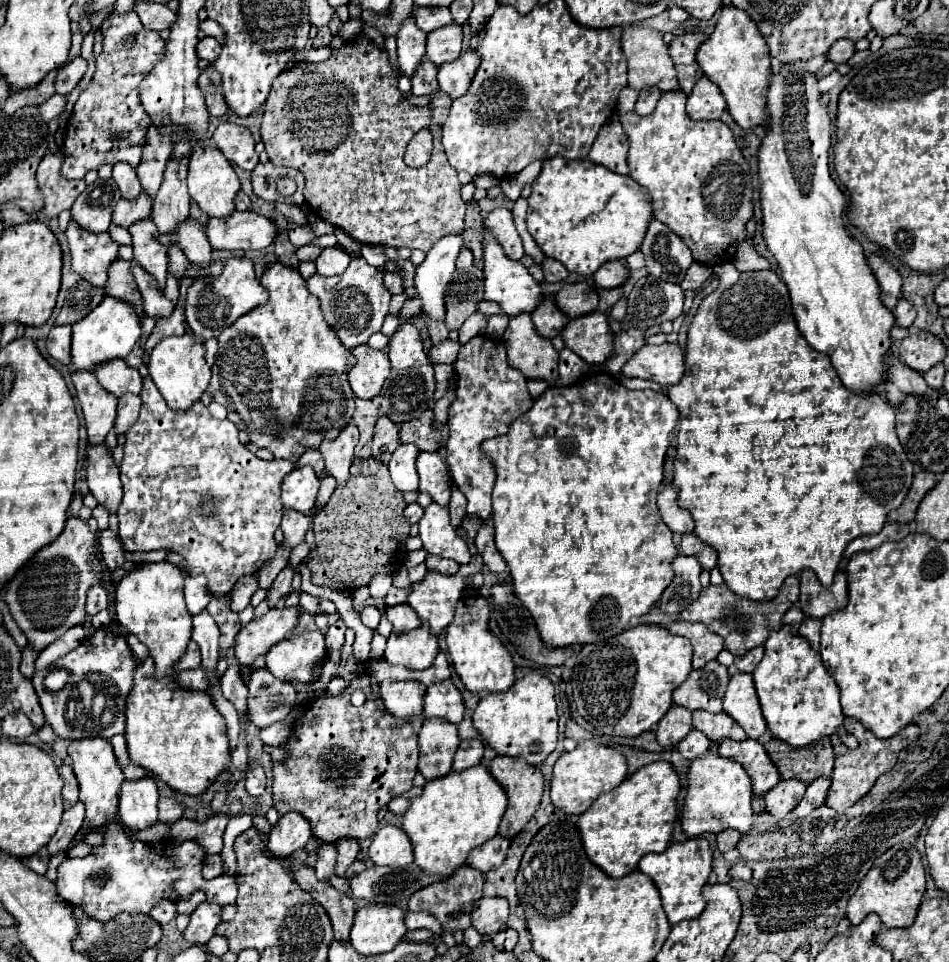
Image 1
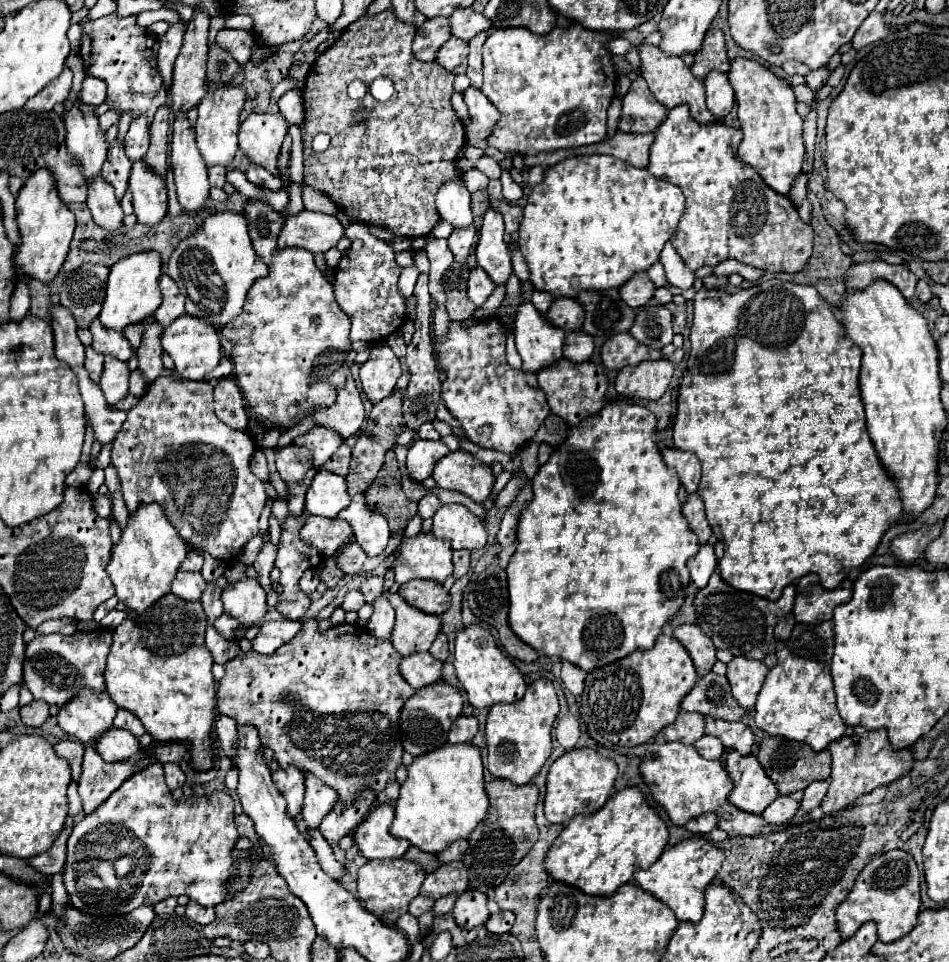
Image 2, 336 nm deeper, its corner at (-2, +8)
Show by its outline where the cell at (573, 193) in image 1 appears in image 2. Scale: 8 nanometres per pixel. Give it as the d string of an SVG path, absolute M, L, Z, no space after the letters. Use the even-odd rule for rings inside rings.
M611 155L571 157L547 167L543 181L527 197L519 227L519 249L527 261L533 287L549 291L555 297L577 297L585 289L621 287L631 275L647 271L659 259L683 209L685 199L677 185L655 179L647 169L637 169Z

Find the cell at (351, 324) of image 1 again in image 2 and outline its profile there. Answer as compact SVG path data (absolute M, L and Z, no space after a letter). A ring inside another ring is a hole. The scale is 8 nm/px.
M351 223L345 229L345 235L349 239L361 239L363 247L357 253L347 251L341 257L333 281L335 299L351 319L351 341L381 341L397 331L405 321L405 297L401 297L397 291L401 267L395 263L393 249L387 243L381 243L381 239L373 237L365 225Z

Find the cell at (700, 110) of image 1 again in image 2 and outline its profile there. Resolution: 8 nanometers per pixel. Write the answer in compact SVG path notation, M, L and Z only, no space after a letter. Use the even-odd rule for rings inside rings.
M711 71L703 83L705 83L705 93L707 93L707 109L717 119L723 119L735 103L733 87L731 87L727 75L719 73L719 71Z

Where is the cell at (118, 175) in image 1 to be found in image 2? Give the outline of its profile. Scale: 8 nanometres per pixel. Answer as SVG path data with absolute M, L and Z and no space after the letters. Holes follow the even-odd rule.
M139 117L131 123L127 137L125 137L125 153L131 163L145 157L145 151L149 147L149 125L145 117Z

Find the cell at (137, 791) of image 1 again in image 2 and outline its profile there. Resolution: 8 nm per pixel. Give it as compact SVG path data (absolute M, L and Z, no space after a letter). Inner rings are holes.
M109 729L99 741L97 741L97 753L109 761L127 761L139 753L139 741L133 737L127 729Z

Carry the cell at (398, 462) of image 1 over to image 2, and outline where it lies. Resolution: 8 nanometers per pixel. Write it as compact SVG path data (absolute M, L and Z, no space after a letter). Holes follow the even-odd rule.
M417 439L407 453L407 471L415 481L423 481L431 475L435 463L447 455L449 449L441 443L441 441L425 441L425 439Z

